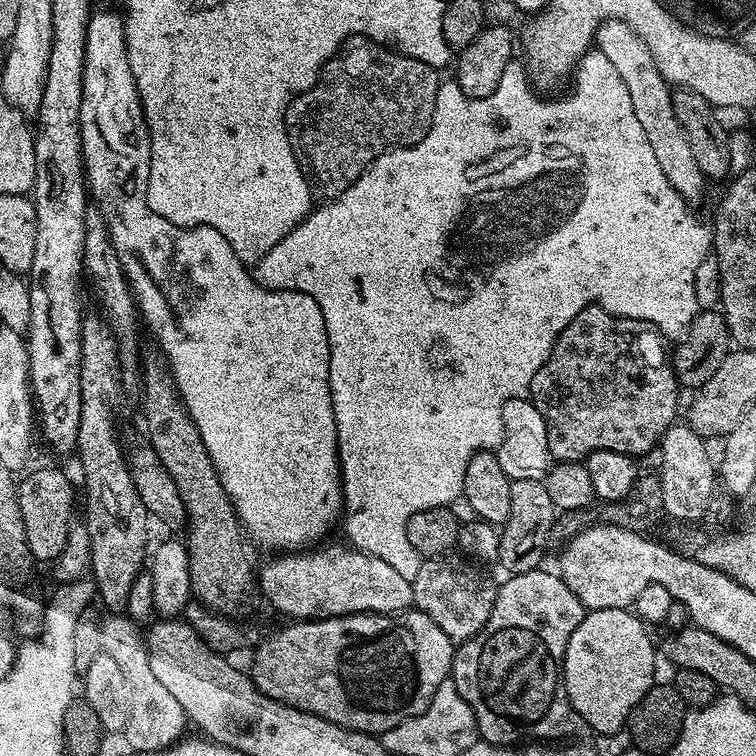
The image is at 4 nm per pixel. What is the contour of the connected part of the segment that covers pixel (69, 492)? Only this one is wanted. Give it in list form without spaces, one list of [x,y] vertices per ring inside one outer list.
[[[36,468],[16,489],[22,522],[26,526],[26,542],[33,561],[54,562],[66,546],[68,529],[73,527],[72,503],[77,503],[78,492],[72,489],[72,480],[56,468]]]

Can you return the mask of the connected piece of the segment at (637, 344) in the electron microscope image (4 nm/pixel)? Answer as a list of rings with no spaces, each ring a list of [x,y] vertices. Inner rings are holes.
[[[599,306],[584,308],[572,318],[571,322],[566,326],[566,330],[562,330],[562,334],[558,334],[558,338],[546,358],[546,362],[538,370],[538,374],[534,374],[530,389],[530,399],[534,406],[538,408],[538,413],[542,414],[542,418],[545,419],[549,454],[553,461],[583,462],[588,459],[588,455],[591,452],[597,452],[598,450],[617,452],[619,456],[640,458],[643,452],[648,452],[651,448],[653,451],[657,447],[658,441],[665,430],[670,425],[677,423],[678,416],[676,416],[676,411],[680,408],[680,393],[682,393],[682,387],[676,378],[673,368],[673,361],[670,359],[669,349],[664,349],[664,344],[666,344],[665,337],[661,336],[645,320],[631,320],[625,316],[615,316]]]

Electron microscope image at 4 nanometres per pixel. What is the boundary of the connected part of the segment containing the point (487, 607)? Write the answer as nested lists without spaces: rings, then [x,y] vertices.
[[[428,558],[421,563],[418,574],[412,579],[412,603],[424,612],[449,636],[453,645],[472,640],[483,630],[494,608],[497,585],[483,576],[472,564],[453,558]]]

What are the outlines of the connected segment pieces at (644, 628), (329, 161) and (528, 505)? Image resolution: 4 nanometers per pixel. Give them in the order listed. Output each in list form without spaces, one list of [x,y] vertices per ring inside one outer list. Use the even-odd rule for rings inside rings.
[[[593,608],[585,611],[584,617],[570,635],[566,646],[563,679],[568,700],[582,714],[582,718],[592,727],[592,731],[604,736],[613,735],[623,729],[628,722],[628,716],[642,702],[650,689],[656,676],[656,656],[658,660],[658,648],[652,645],[652,636],[649,625],[627,608],[607,608],[598,610]]]
[[[349,39],[326,61],[315,86],[294,97],[286,110],[286,130],[301,173],[319,191],[321,188],[329,192],[329,197],[341,196],[389,148],[408,148],[426,138],[441,83],[441,73],[418,58],[410,58],[395,47],[378,44],[375,40]]]
[[[513,480],[510,486],[510,518],[499,529],[500,553],[498,564],[508,574],[534,571],[541,567],[544,547],[552,532],[552,523],[558,517],[558,509],[550,502],[550,494],[543,480]]]

